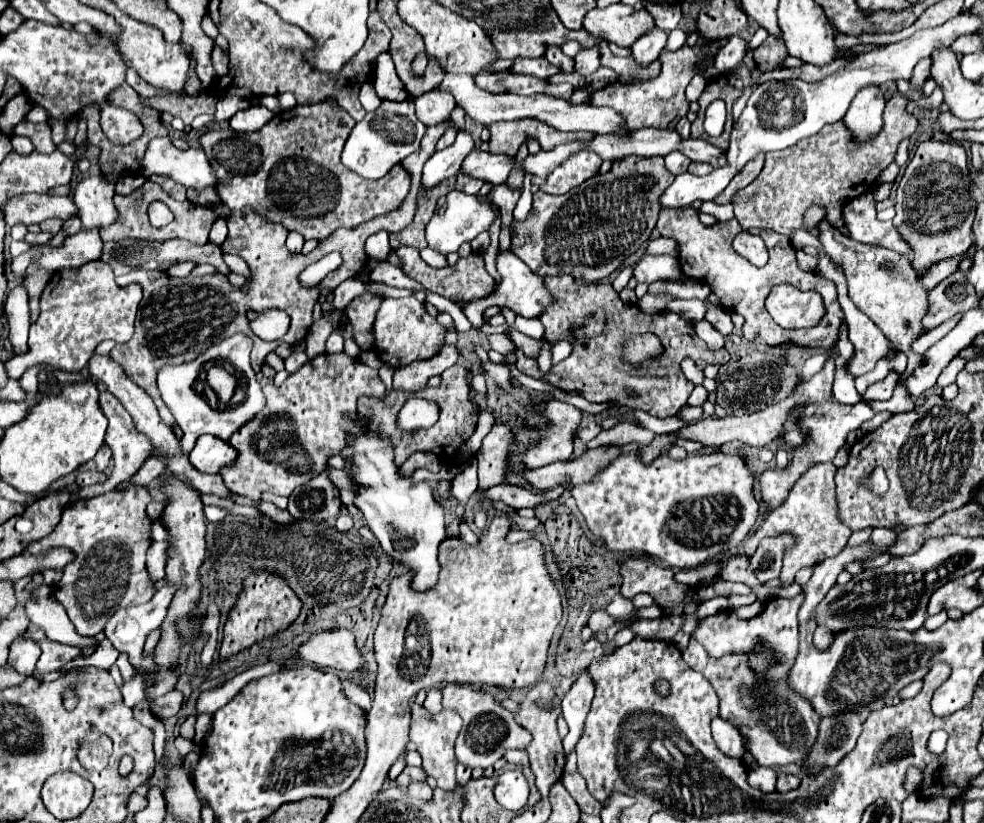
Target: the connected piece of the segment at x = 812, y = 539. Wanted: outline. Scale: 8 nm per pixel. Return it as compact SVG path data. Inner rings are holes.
M832 462L819 463L811 467L796 482L789 498L785 500L785 506L781 506L781 510L773 510L773 514L769 514L765 518L763 526L759 526L743 544L743 550L749 556L755 550L755 538L763 540L767 536L775 538L779 534L795 536L795 546L785 550L780 574L782 587L794 583L797 570L801 570L803 566L815 566L815 564L823 562L825 558L837 556L845 548L845 544L851 536L851 528L845 526L837 514L837 496L835 496L835 482L833 482L836 472L837 468Z

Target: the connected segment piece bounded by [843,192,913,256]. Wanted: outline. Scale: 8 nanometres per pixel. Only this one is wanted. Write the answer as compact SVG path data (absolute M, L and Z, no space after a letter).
M871 192L851 200L843 210L843 220L845 220L845 228L849 230L849 238L869 246L881 246L895 250L899 254L913 256L911 246L907 246L907 242L901 238L893 222L877 220L875 198Z

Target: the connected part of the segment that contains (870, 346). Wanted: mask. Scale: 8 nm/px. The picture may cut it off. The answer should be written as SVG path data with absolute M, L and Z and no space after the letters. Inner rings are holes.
M821 254L817 274L833 280L839 290L839 304L845 312L845 320L849 326L849 340L853 342L853 346L857 346L857 350L849 362L849 372L853 376L861 376L861 374L873 370L877 360L883 358L883 354L885 354L883 332L851 302L851 298L847 294L845 274L841 274L841 270L837 270L837 266L833 266L831 258L825 258L825 254Z

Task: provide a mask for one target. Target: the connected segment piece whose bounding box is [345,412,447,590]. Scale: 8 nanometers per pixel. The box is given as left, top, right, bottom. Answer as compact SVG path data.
M355 412L349 416L359 426L367 428L365 434L349 434L349 450L347 450L347 476L355 482L355 506L361 510L365 524L371 528L381 548L399 560L399 564L407 566L415 572L413 588L429 590L437 582L439 562L437 548L447 538L443 508L433 496L433 488L425 482L413 482L399 474L399 466L395 464L393 442L385 434L377 434L369 430L369 422L363 414Z

